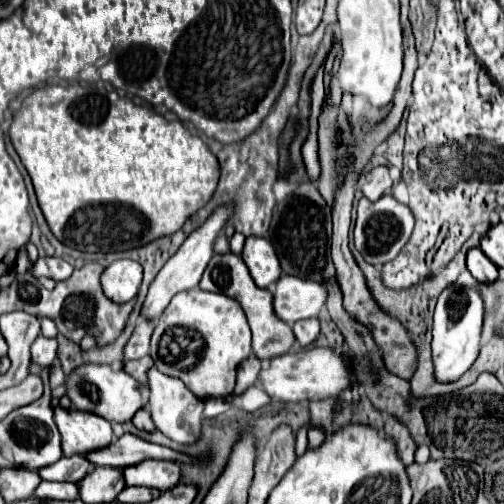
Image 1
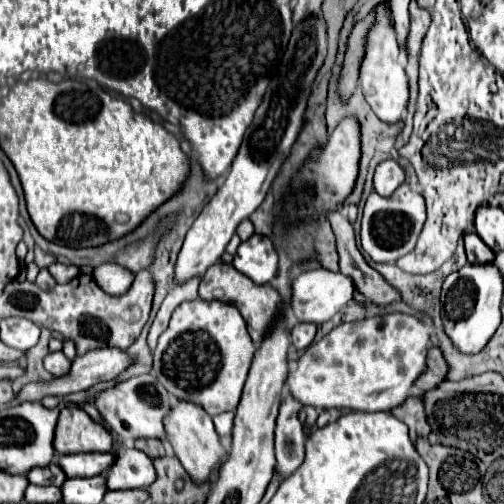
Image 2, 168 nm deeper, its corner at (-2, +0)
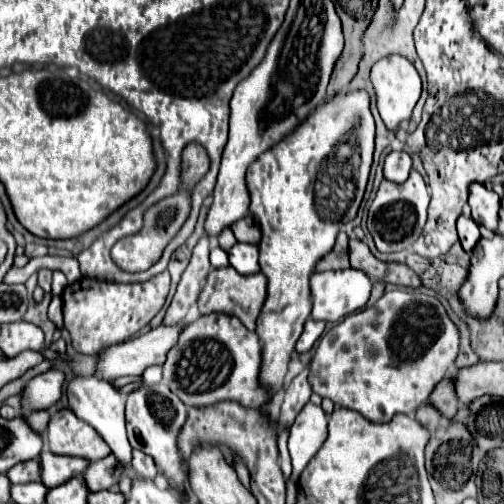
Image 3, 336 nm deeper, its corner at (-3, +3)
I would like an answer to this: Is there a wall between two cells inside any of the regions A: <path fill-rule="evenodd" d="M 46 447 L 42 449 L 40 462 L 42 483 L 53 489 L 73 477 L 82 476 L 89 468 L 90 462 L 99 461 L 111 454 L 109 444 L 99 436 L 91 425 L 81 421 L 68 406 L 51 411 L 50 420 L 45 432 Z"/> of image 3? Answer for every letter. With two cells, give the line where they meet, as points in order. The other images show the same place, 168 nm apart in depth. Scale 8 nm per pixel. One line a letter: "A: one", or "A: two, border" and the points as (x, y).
A: two, border (46, 447), (58, 455), (81, 456), (89, 462)

